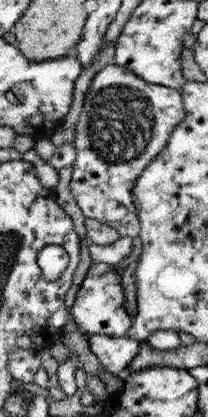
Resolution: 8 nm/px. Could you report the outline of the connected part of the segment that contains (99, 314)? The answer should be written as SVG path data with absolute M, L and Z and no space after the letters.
M92 261L76 296L77 299L70 311L78 329L83 333L121 337L131 329L133 318L128 315L125 303L122 273L112 268L112 265Z

